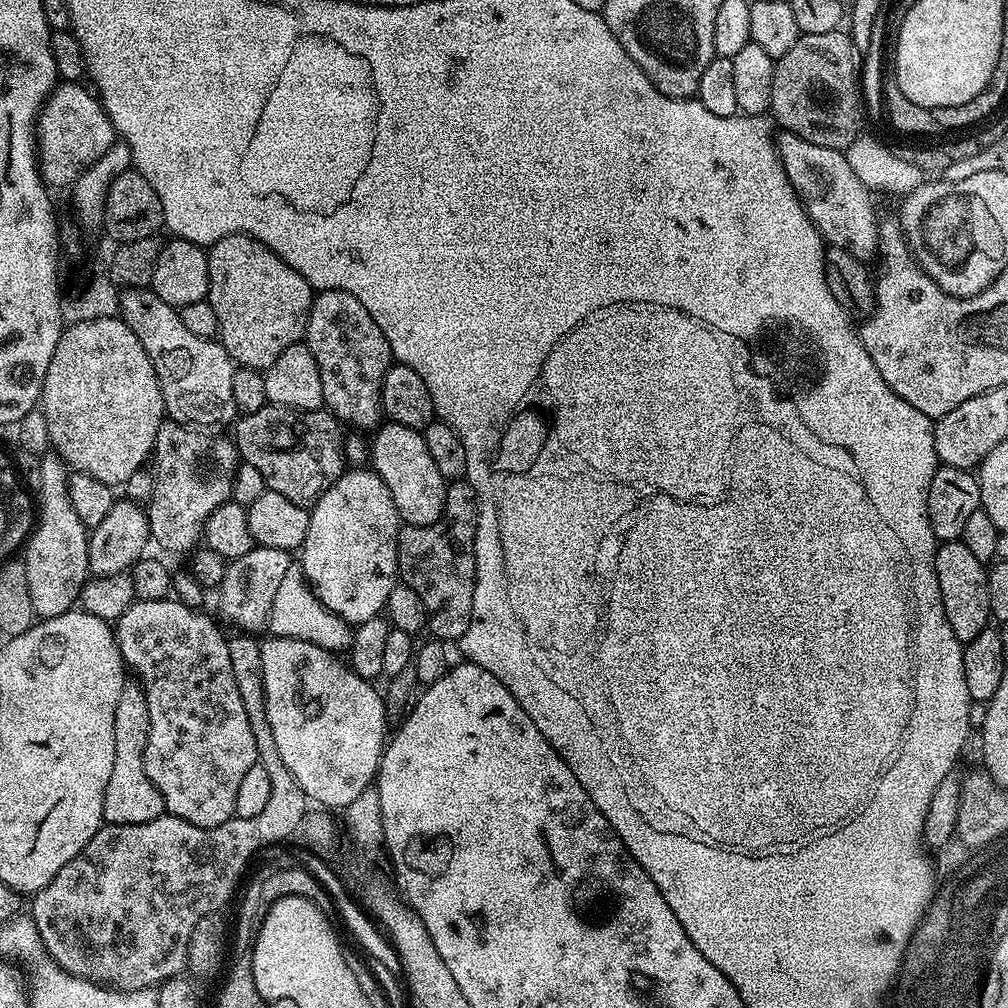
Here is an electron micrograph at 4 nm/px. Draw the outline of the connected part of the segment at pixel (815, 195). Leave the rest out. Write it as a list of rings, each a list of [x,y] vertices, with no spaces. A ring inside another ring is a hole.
[[[791,134],[781,137],[778,140],[780,161],[821,237],[831,247],[854,254],[854,258],[865,262],[875,261],[880,251],[882,224],[876,221],[873,193],[862,182],[862,178],[858,178],[847,155],[838,148],[814,146],[814,142],[806,142],[806,138]]]

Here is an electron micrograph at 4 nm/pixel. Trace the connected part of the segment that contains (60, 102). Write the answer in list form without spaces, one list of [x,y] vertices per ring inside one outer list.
[[[80,82],[57,83],[48,99],[40,105],[40,114],[36,117],[36,154],[40,178],[53,189],[67,189],[83,168],[102,158],[102,153],[118,139],[104,105],[82,85]]]

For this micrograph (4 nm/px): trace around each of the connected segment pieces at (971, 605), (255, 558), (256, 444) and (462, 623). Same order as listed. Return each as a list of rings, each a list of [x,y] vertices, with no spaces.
[[[959,539],[945,540],[937,547],[934,570],[938,574],[938,590],[942,594],[942,606],[946,610],[950,630],[954,630],[961,644],[969,644],[990,624],[992,611],[988,593],[988,568],[978,562],[978,558],[974,558],[973,552]]]
[[[259,546],[252,547],[225,567],[224,577],[218,589],[220,612],[236,627],[233,629],[244,634],[260,634],[260,631],[265,631],[270,618],[270,606],[274,606],[274,594],[278,591],[282,578],[286,578],[286,570],[292,567],[293,553]]]
[[[266,403],[253,413],[243,413],[234,427],[241,461],[262,474],[267,491],[286,494],[299,504],[311,505],[346,471],[346,436],[340,433],[340,421],[327,410],[300,412]]]
[[[464,478],[453,480],[448,484],[444,512],[438,518],[438,522],[426,526],[404,524],[396,539],[396,570],[399,583],[410,586],[410,590],[414,590],[418,598],[422,598],[422,606],[428,615],[427,631],[441,642],[459,642],[462,634],[466,634],[466,626],[470,626],[472,621],[476,581],[474,530],[478,526],[479,513],[474,486],[470,486]]]

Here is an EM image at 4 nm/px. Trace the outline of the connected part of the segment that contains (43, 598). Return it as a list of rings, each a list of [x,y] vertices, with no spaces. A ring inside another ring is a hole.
[[[48,454],[39,461],[39,464],[38,519],[35,521],[31,536],[23,545],[22,559],[26,566],[26,582],[30,582],[30,602],[37,617],[49,620],[71,612],[77,607],[84,581],[90,576],[88,571],[90,532],[80,521],[78,514],[74,514],[74,506],[70,506],[68,493],[70,472],[64,461],[55,454]]]

